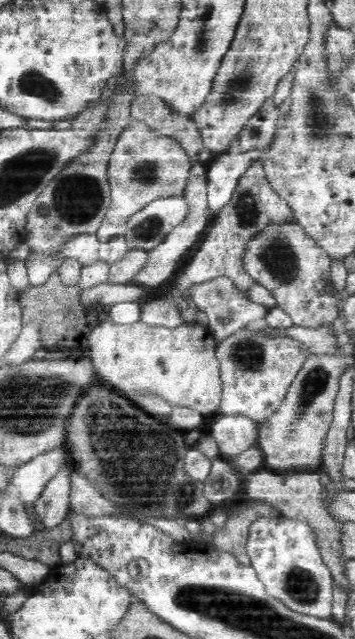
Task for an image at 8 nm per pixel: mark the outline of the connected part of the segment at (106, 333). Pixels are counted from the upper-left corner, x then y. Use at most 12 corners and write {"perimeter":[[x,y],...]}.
{"perimeter":[[101,322],[94,371],[131,398],[218,412],[217,342],[191,323]]}

